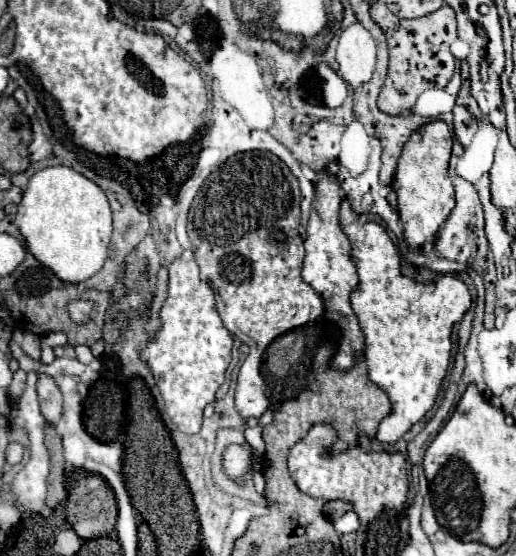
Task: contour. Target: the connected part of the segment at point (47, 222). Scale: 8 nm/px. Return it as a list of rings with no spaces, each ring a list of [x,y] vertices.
[[[54,165],[46,167],[38,173],[34,173],[28,181],[28,187],[24,191],[24,197],[18,205],[16,215],[16,227],[26,239],[28,251],[46,267],[50,267],[60,279],[66,283],[82,283],[90,279],[94,273],[98,273],[106,261],[106,251],[112,235],[112,211],[106,193],[90,179],[86,179],[82,173],[74,171],[66,165]]]

